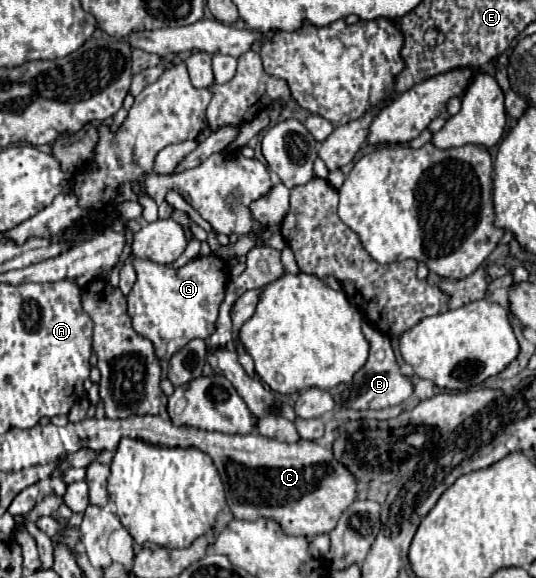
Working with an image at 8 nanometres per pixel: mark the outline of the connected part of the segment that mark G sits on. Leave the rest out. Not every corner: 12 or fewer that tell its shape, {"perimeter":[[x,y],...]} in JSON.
{"perimeter":[[131,257],[133,329],[169,361],[211,337],[229,279],[221,257],[179,269]]}

